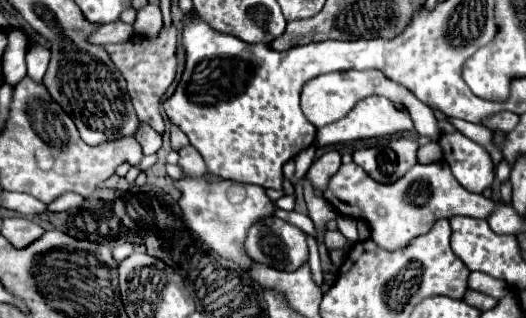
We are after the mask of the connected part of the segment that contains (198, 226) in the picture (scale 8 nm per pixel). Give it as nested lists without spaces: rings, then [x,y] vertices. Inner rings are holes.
[[[185,146],[179,152],[179,156],[181,156],[179,166],[187,174],[183,180],[177,180],[177,188],[181,192],[179,206],[183,210],[185,222],[211,250],[215,250],[217,254],[235,262],[239,268],[247,268],[249,256],[245,256],[245,248],[243,248],[245,232],[249,230],[249,224],[253,224],[253,220],[261,220],[261,218],[273,214],[275,204],[265,196],[265,190],[261,186],[241,184],[241,188],[245,188],[245,194],[235,200],[235,198],[231,198],[233,188],[237,188],[233,182],[229,182],[229,180],[219,182],[219,184],[205,182],[203,174],[207,174],[207,168],[205,168],[201,154],[193,146]]]

